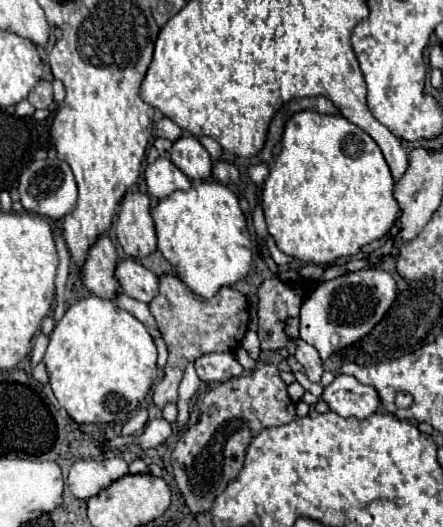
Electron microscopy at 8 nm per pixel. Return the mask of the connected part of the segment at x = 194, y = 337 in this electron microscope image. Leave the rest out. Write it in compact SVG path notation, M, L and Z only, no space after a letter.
M163 274L159 278L159 294L149 302L149 310L167 344L169 360L163 380L157 382L153 390L153 404L157 408L163 408L167 402L177 402L177 388L189 360L209 352L233 352L239 346L247 332L247 306L245 294L235 288L221 288L211 300L201 300L177 276Z

